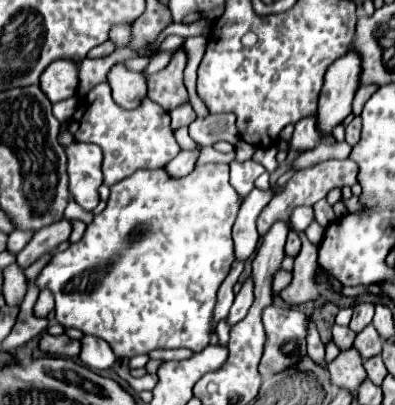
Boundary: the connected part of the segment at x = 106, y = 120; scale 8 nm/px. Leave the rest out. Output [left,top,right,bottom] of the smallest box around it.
[69,82,179,186]

